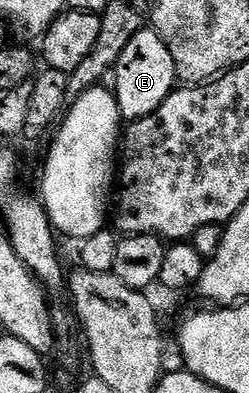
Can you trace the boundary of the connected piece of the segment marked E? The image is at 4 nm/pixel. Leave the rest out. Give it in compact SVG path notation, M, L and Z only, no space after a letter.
M144 26L124 46L124 54L120 54L118 63L112 69L114 84L112 91L123 121L133 122L150 116L175 91L179 83L176 74L176 62L172 62L172 54L168 54L168 46L160 38L153 27Z

